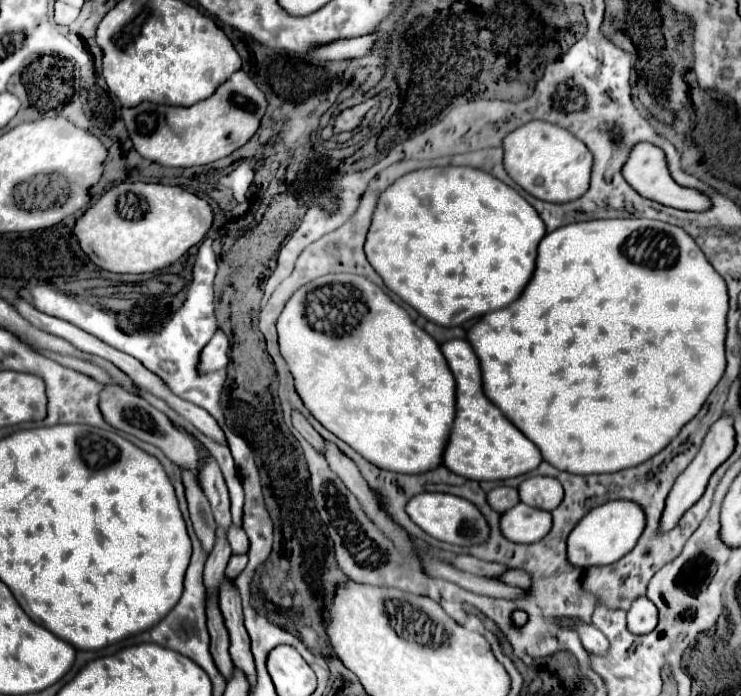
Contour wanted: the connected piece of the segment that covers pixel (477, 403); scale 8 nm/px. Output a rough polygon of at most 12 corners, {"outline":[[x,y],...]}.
{"outline":[[466,339],[440,349],[456,379],[444,467],[474,481],[536,469],[538,447],[486,399]]}

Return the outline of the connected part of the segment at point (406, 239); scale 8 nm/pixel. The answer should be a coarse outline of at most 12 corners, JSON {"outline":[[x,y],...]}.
{"outline":[[474,167],[402,175],[364,251],[428,321],[510,305],[546,235]]}

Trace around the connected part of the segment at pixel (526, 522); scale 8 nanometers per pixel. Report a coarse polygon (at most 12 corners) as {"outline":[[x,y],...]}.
{"outline":[[518,503],[500,517],[514,543],[540,541],[552,515]]}

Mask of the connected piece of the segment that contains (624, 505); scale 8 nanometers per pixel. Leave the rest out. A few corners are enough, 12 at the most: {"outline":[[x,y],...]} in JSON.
{"outline":[[610,501],[566,539],[578,569],[624,557],[646,525],[632,501]]}

